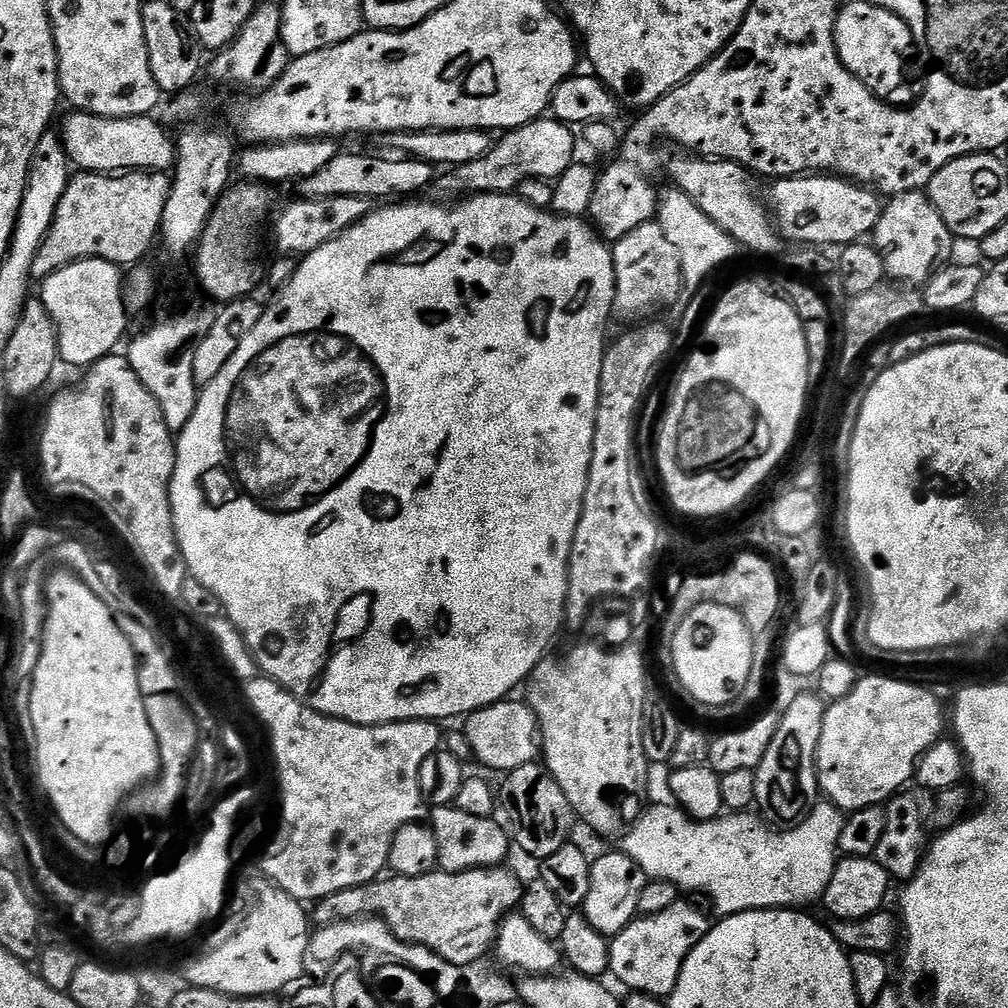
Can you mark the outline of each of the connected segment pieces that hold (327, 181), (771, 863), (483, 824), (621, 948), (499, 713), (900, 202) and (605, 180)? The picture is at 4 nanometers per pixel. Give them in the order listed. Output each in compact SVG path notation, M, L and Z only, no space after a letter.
M356 152L353 156L337 156L316 174L310 174L305 180L299 181L299 195L313 200L338 198L339 196L357 196L363 200L379 201L379 196L392 196L388 198L412 198L415 192L420 192L424 187L431 185L434 180L433 165L425 160L411 158L396 158L400 160L387 160L384 156L363 156Z
M831 802L813 804L807 818L783 830L773 830L759 815L748 810L697 822L683 808L667 803L654 805L637 818L636 825L633 828L631 825L623 833L622 851L640 867L648 880L665 880L678 890L701 892L720 911L721 917L739 912L762 912L769 908L796 910L815 900L817 903L830 886L830 878L834 878L838 863L838 834L842 834L846 816Z
M449 806L432 808L430 827L434 830L434 838L438 838L439 871L465 872L471 868L494 868L505 863L510 848L510 836L505 825L496 818L474 818L474 814L466 814L461 808Z
M677 898L674 906L662 914L640 916L610 940L610 972L632 992L667 998L678 982L678 974L694 946L702 942L710 927L710 919L700 908Z
M505 698L497 704L468 713L462 731L469 740L475 763L485 764L499 774L507 774L518 770L518 766L533 763L542 752L540 723L527 703L520 701L519 704L516 698Z
M923 191L891 197L883 205L880 221L874 229L875 236L874 247L880 252L885 273L904 286L927 284L928 279L949 259L947 256L951 254L954 243L952 232L942 214L938 214L932 199Z
M616 158L603 173L599 173L594 198L588 207L588 216L597 232L605 241L615 242L632 230L651 221L658 207L658 191L652 185L652 180L640 169L636 160L620 160Z

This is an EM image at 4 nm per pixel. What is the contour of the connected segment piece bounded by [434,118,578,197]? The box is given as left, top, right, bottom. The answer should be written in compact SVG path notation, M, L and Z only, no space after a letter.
M541 118L539 120L531 120L528 124L523 124L520 128L514 128L503 133L504 136L501 140L497 139L495 143L493 143L492 149L484 155L482 158L478 158L474 162L470 162L469 164L457 164L451 170L445 171L448 172L445 174L444 177L437 179L434 184L434 188L437 188L438 191L441 192L444 196L456 196L459 197L461 194L468 193L468 194L479 194L481 192L507 192L509 194L515 193L517 189L519 189L520 184L524 180L547 180L549 182L555 181L556 177L561 176L566 169L573 164L573 162L577 159L576 156L576 140L578 144L578 136L576 136L571 127L569 125L562 123L560 120L555 118Z

